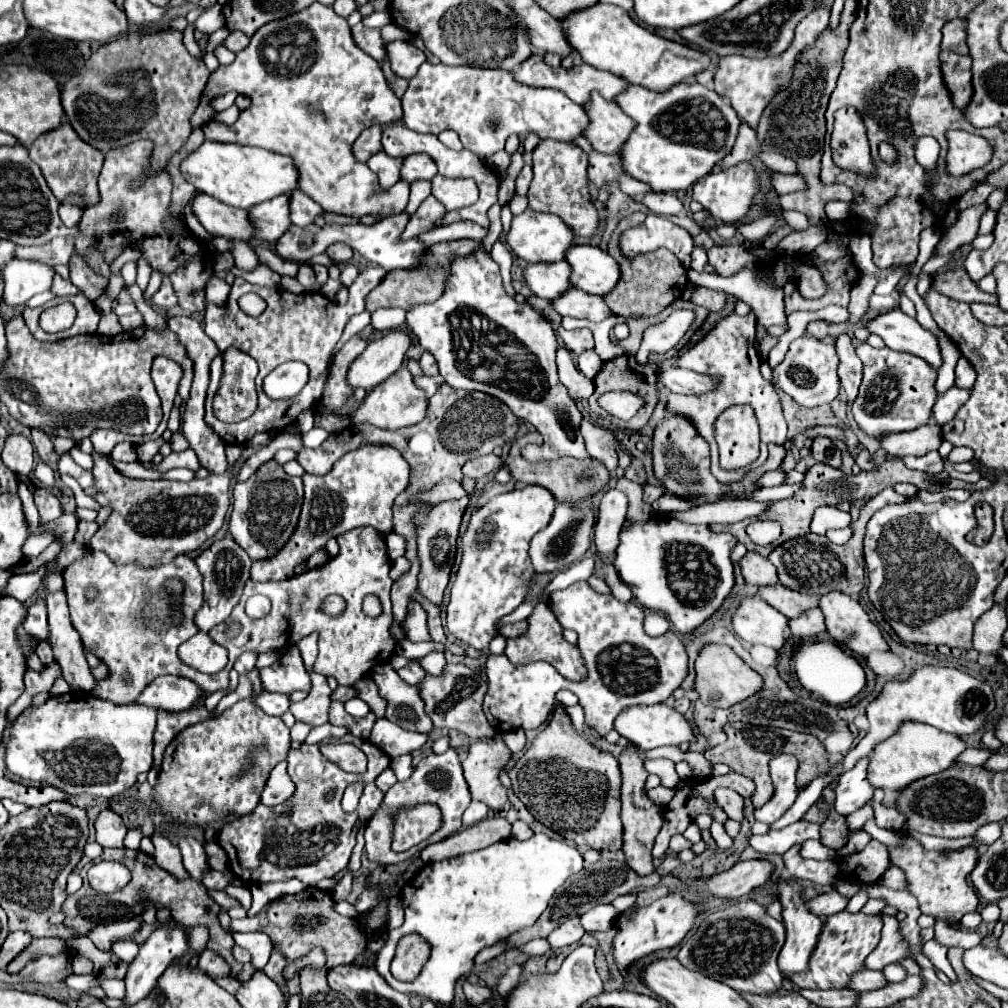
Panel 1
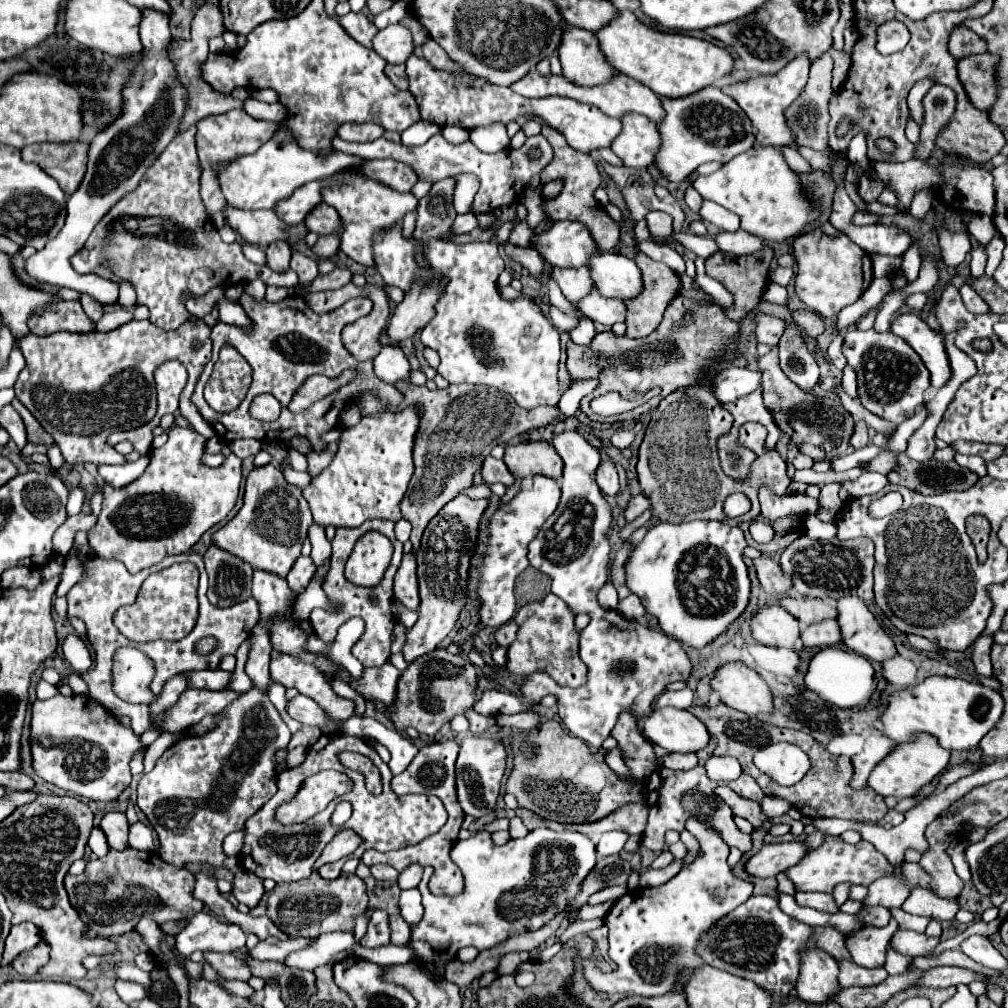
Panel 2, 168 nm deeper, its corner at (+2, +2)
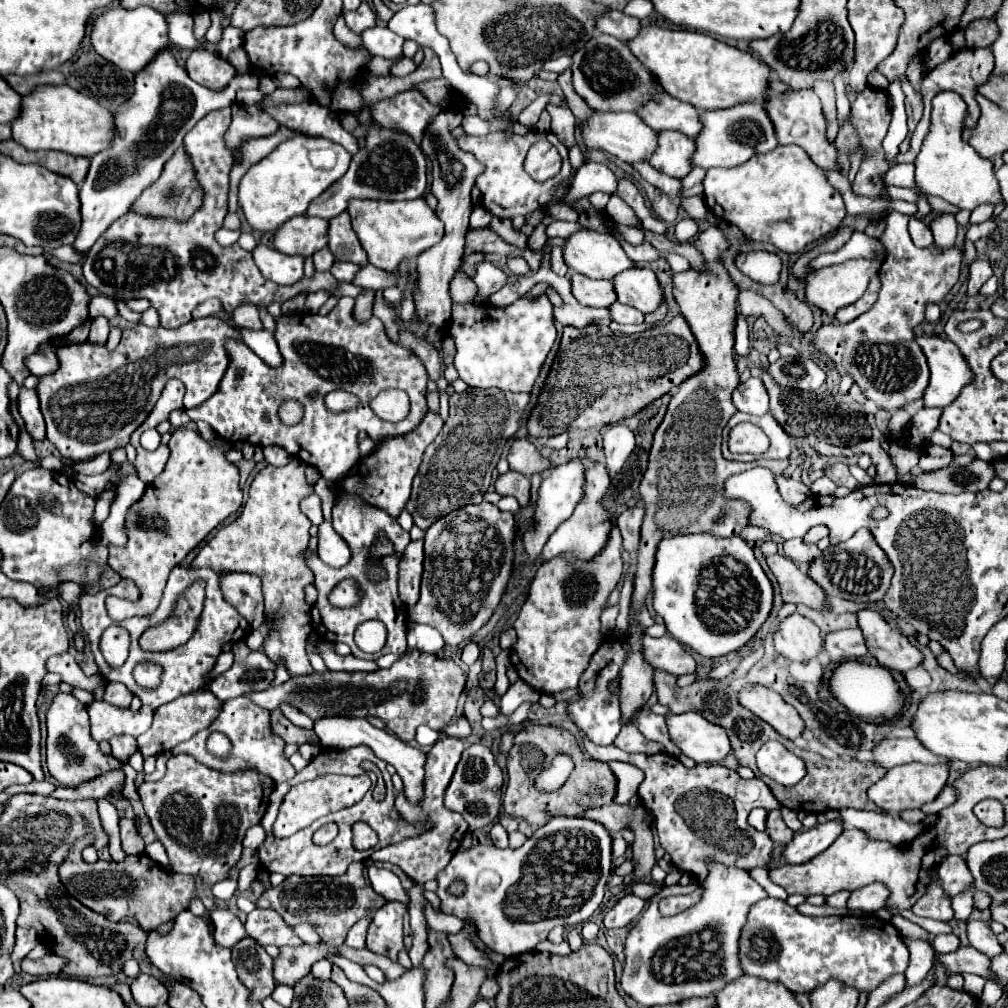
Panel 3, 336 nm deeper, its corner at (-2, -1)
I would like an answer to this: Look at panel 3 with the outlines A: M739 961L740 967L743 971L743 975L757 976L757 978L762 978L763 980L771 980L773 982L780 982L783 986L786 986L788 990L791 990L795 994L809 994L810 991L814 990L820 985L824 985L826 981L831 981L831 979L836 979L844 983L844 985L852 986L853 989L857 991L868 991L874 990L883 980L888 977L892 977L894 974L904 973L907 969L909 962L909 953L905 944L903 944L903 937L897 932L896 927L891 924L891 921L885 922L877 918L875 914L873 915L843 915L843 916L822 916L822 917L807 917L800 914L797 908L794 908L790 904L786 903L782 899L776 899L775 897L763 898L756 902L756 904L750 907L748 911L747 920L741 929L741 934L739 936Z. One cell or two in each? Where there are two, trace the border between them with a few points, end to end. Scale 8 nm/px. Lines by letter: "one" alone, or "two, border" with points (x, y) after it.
A: one

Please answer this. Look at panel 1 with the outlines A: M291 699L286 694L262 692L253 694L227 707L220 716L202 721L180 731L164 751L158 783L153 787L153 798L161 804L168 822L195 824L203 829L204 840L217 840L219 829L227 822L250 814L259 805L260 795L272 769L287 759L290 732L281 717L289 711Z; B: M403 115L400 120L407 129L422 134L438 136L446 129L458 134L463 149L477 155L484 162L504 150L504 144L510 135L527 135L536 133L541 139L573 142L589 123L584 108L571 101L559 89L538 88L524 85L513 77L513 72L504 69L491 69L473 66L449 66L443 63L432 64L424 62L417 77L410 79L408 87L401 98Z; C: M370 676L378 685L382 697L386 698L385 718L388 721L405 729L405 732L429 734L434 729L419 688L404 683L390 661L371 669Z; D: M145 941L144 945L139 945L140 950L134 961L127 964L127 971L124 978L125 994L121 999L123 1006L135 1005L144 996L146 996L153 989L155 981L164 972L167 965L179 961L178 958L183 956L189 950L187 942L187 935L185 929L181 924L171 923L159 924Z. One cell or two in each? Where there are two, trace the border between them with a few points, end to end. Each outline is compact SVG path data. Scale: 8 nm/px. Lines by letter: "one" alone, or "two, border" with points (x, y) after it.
A: two, border (252, 696), (250, 701), (256, 707), (267, 714), (279, 716)
B: one
C: one
D: one

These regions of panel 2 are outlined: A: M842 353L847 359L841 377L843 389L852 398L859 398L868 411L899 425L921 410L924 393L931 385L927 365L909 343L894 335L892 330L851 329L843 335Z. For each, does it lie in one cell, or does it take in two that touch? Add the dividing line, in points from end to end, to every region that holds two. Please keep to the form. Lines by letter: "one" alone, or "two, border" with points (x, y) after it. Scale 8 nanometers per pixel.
A: two, border (847, 366), (853, 370), (856, 377), (856, 392), (859, 397)

